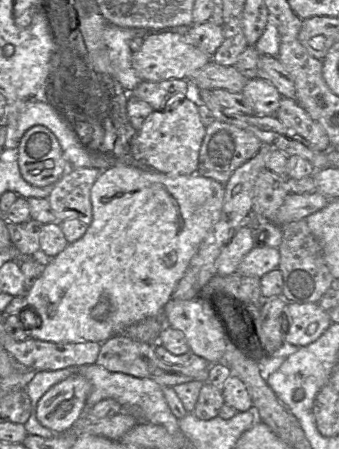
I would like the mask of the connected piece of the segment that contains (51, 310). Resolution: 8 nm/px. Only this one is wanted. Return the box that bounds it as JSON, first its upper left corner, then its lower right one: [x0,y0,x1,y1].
[25,162,225,343]

